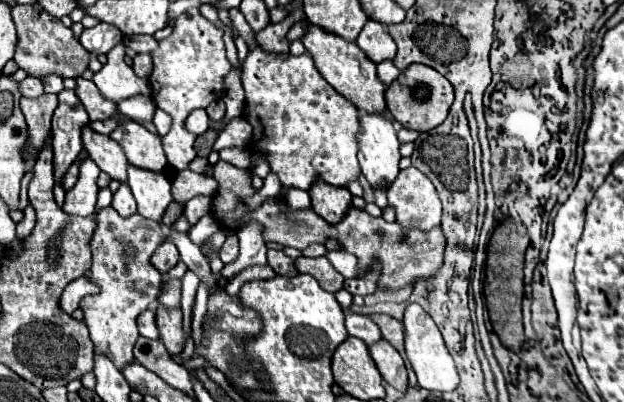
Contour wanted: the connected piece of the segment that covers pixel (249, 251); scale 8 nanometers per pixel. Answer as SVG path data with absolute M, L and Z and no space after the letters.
M251 222L249 226L237 232L239 240L239 256L237 260L223 266L219 276L223 280L233 280L241 270L255 266L255 264L267 264L267 246L261 238L261 226L257 222Z

